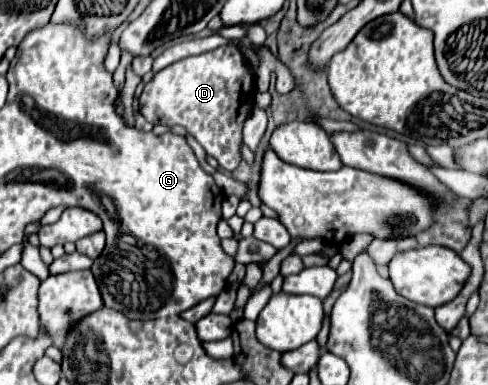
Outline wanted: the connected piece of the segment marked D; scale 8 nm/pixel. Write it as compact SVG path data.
M222 46L214 52L178 60L154 74L140 94L140 114L152 124L184 126L206 154L218 160L222 170L232 172L242 160L242 128L252 114L254 92L254 74L242 52L236 46Z

